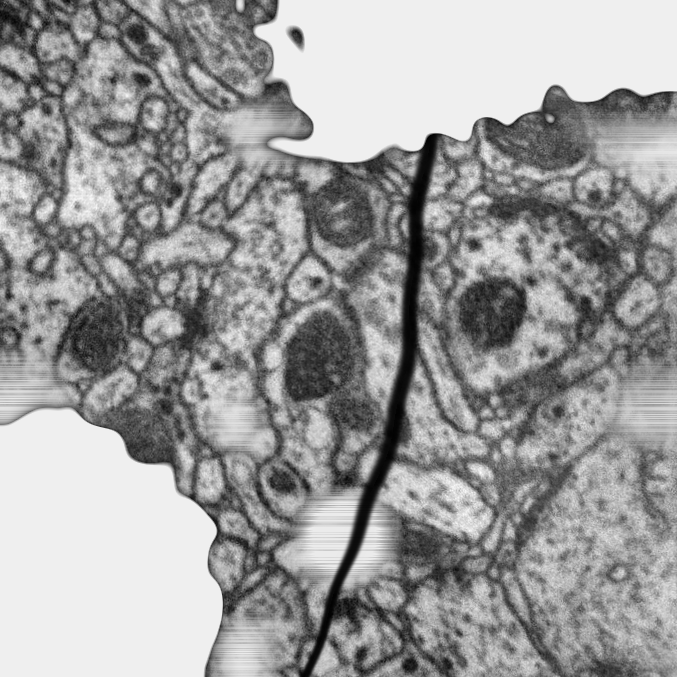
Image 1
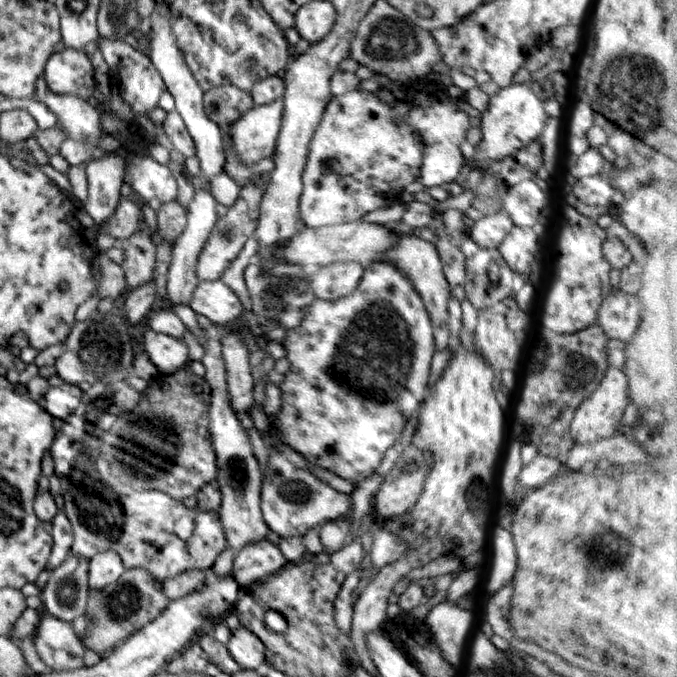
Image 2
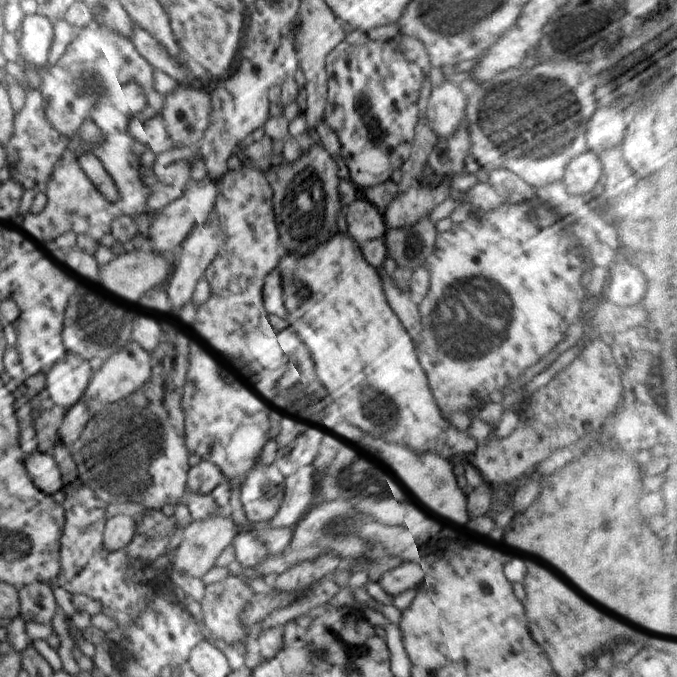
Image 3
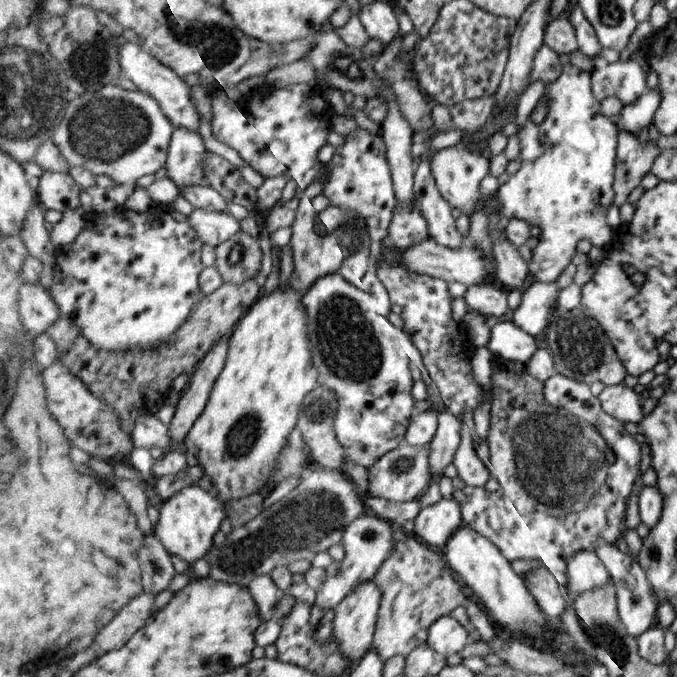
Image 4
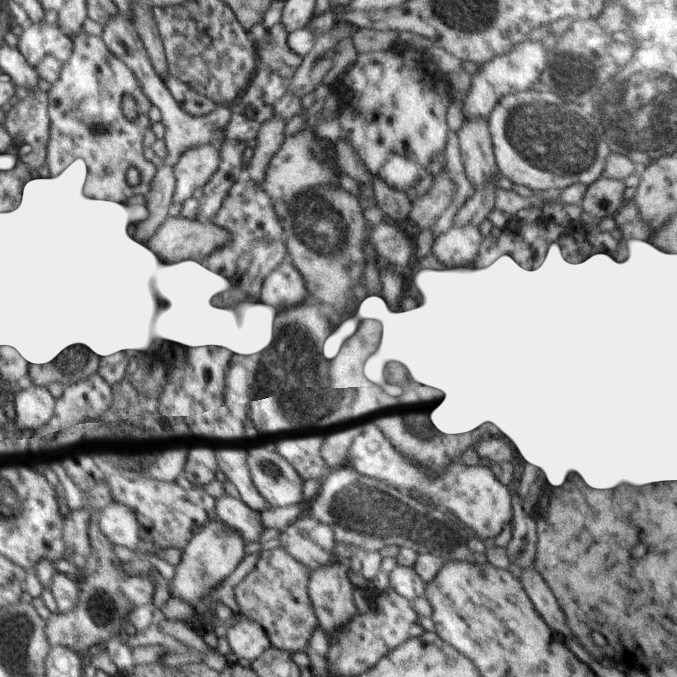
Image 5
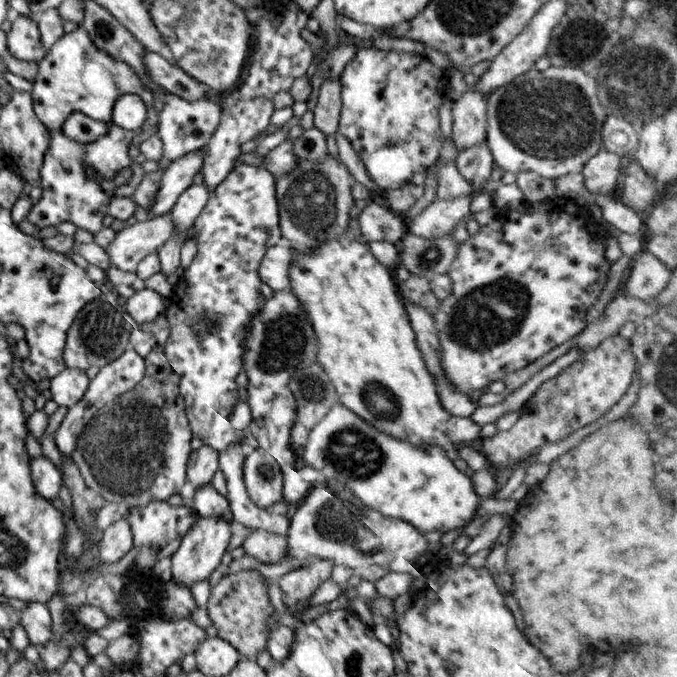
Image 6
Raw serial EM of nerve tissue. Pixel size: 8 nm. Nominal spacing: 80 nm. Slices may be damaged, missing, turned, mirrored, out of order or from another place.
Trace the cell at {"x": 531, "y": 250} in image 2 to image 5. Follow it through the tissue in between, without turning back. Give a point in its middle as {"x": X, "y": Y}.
{"x": 460, "y": 248}

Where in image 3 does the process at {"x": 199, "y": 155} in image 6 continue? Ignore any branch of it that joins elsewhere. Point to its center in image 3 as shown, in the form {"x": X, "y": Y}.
{"x": 169, "y": 229}

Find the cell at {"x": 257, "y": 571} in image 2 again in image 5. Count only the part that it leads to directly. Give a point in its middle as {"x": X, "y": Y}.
{"x": 234, "y": 512}

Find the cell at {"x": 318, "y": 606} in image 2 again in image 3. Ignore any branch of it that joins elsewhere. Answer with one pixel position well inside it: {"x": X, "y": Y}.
{"x": 221, "y": 606}

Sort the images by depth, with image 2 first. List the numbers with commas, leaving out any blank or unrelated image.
2, 4, 5, 1, 6, 3

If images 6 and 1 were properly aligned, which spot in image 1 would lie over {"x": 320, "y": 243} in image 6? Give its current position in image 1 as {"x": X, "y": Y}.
{"x": 351, "y": 248}

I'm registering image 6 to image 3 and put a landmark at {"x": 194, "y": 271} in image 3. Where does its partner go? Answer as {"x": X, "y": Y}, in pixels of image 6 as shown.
{"x": 179, "y": 229}

